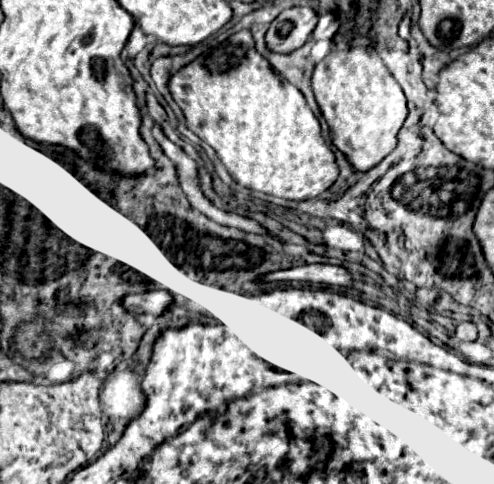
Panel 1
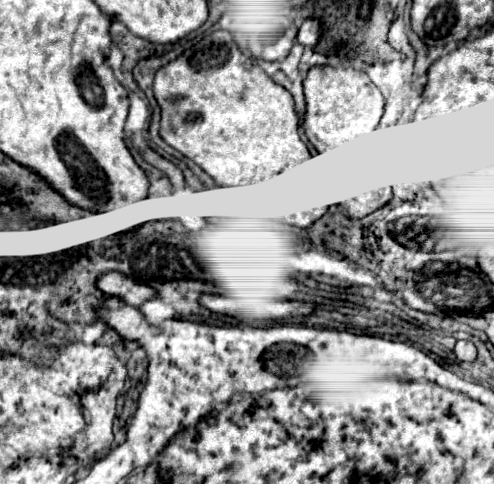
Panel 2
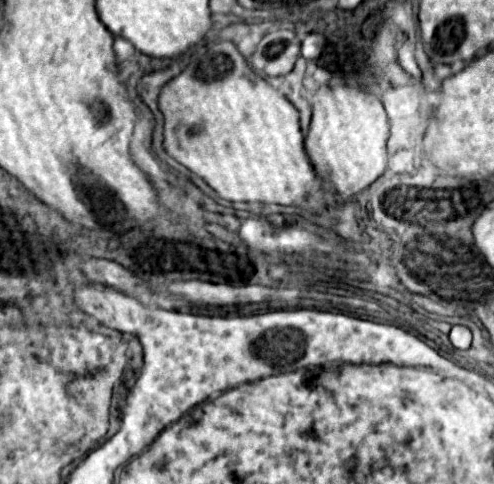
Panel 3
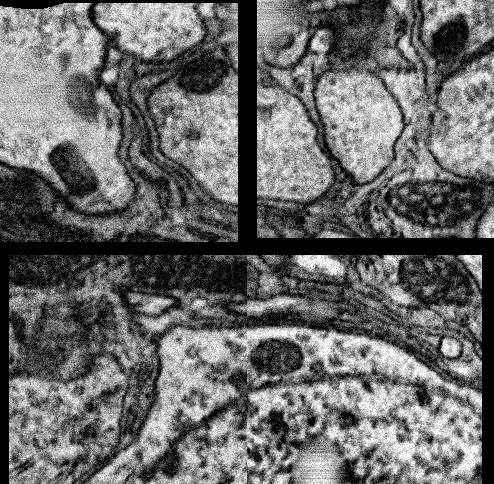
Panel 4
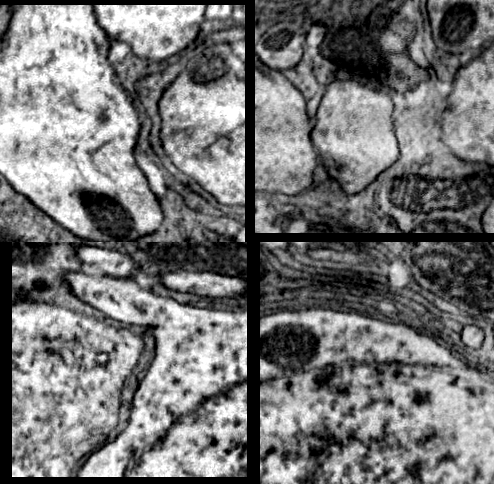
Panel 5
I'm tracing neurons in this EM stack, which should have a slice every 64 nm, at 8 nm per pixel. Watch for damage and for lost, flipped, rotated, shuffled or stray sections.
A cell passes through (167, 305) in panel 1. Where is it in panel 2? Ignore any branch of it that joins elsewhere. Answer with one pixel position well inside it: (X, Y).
(126, 290)

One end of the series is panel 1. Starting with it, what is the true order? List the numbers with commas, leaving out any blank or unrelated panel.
1, 4, 2, 3, 5

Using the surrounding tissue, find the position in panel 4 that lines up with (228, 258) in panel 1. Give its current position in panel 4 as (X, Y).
(229, 282)

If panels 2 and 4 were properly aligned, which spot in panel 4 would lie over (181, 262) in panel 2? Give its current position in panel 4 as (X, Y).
(188, 267)

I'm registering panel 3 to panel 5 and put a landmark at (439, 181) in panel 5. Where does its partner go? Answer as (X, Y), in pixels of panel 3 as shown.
(432, 191)

